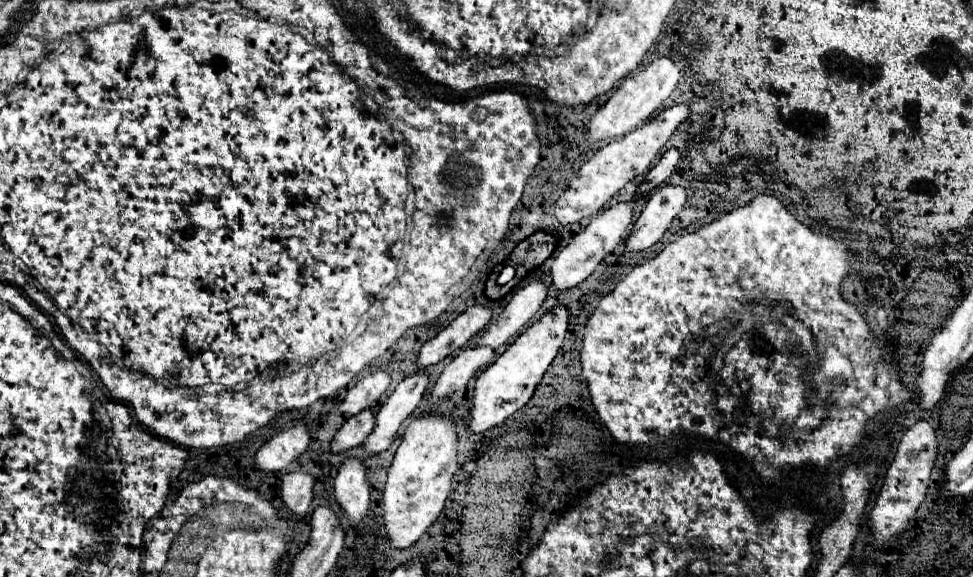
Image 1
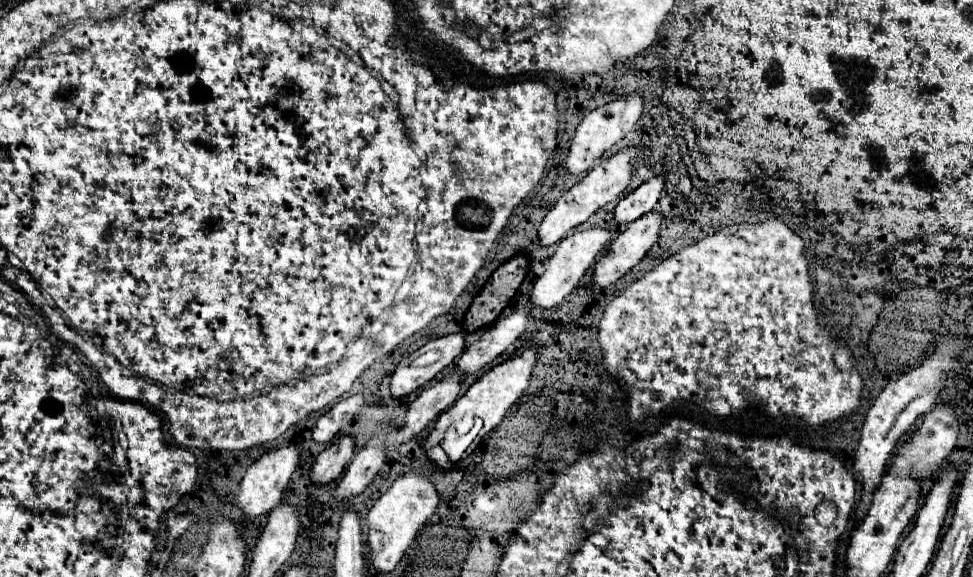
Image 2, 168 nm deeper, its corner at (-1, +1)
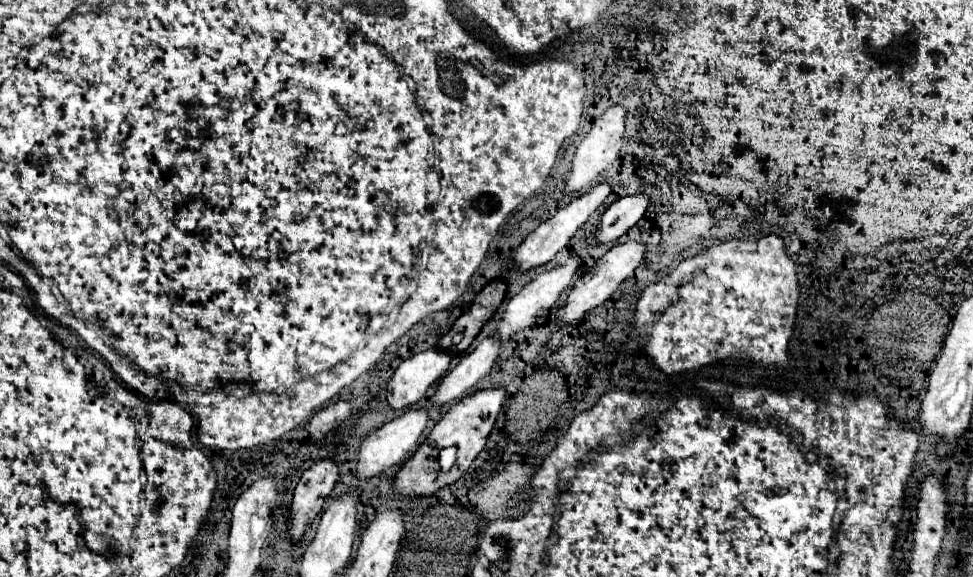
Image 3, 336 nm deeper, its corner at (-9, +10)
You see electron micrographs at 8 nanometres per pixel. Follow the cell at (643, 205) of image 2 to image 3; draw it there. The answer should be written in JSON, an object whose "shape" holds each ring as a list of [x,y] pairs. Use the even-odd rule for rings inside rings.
{"shape":[[[630,195],[614,201],[598,219],[598,229],[588,239],[594,245],[606,245],[620,239],[630,227],[634,227],[646,213],[646,195]]]}

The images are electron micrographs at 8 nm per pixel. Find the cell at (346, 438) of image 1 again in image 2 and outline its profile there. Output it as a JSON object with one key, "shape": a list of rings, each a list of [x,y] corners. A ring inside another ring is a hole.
{"shape":[[[350,434],[340,436],[334,440],[328,450],[320,452],[314,466],[312,466],[312,480],[316,484],[334,482],[346,468],[346,464],[352,460],[354,454],[354,438]]]}

